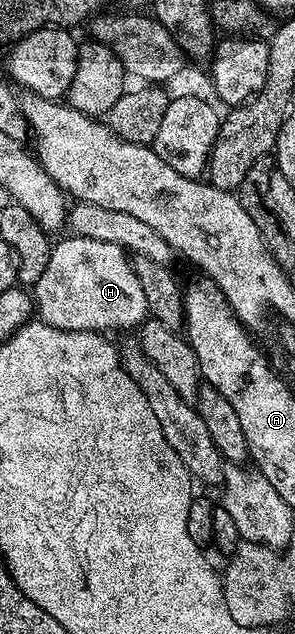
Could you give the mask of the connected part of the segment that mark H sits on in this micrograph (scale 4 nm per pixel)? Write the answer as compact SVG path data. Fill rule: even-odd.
M65 237L51 245L48 268L44 268L40 280L36 280L32 288L33 309L36 311L37 321L61 330L95 332L126 330L129 326L141 327L142 323L147 321L148 311L144 300L144 288L140 288L140 280L136 280L131 255L116 244L108 244L108 240Z

